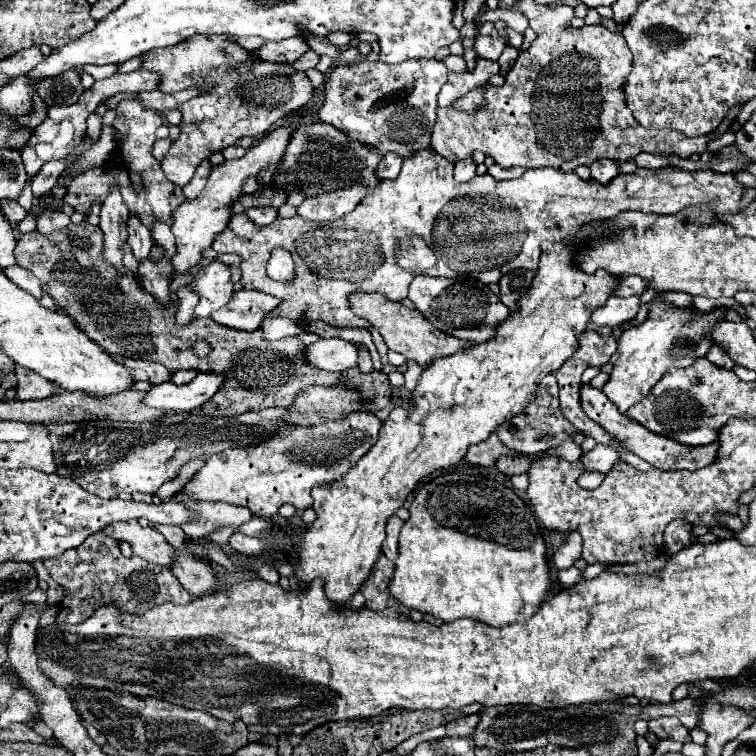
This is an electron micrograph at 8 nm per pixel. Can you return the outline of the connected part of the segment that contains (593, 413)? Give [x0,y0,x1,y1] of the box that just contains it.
[580,385,718,471]

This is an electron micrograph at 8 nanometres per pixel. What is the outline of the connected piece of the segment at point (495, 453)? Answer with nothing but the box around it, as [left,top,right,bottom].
[464,433,512,467]

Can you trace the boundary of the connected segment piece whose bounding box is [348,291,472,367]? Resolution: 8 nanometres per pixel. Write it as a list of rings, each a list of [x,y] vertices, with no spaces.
[[[358,291],[358,293],[348,295],[348,303],[350,303],[350,309],[356,317],[366,319],[374,329],[380,331],[380,335],[384,337],[386,345],[392,351],[398,351],[398,353],[406,355],[408,359],[414,359],[420,367],[426,367],[438,355],[452,355],[456,351],[472,347],[470,341],[456,339],[456,337],[446,335],[440,329],[436,329],[430,321],[424,319],[424,315],[418,309],[408,309],[408,307],[400,305],[398,301],[390,301],[382,293]]]

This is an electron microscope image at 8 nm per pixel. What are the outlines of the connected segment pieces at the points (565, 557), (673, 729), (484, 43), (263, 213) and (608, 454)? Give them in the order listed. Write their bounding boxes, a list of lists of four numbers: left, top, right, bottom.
[[552,531,582,569],[648,717,690,743],[476,37,506,61],[248,207,278,225],[580,445,618,473]]

